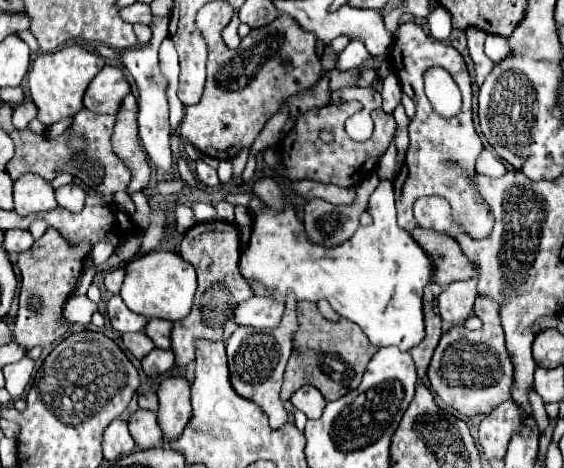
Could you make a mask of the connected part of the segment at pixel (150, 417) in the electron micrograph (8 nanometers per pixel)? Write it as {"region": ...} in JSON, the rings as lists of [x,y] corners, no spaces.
{"region":[[[137,409],[127,417],[127,427],[139,449],[151,449],[163,443],[163,433],[157,425],[157,415],[153,411]]]}

